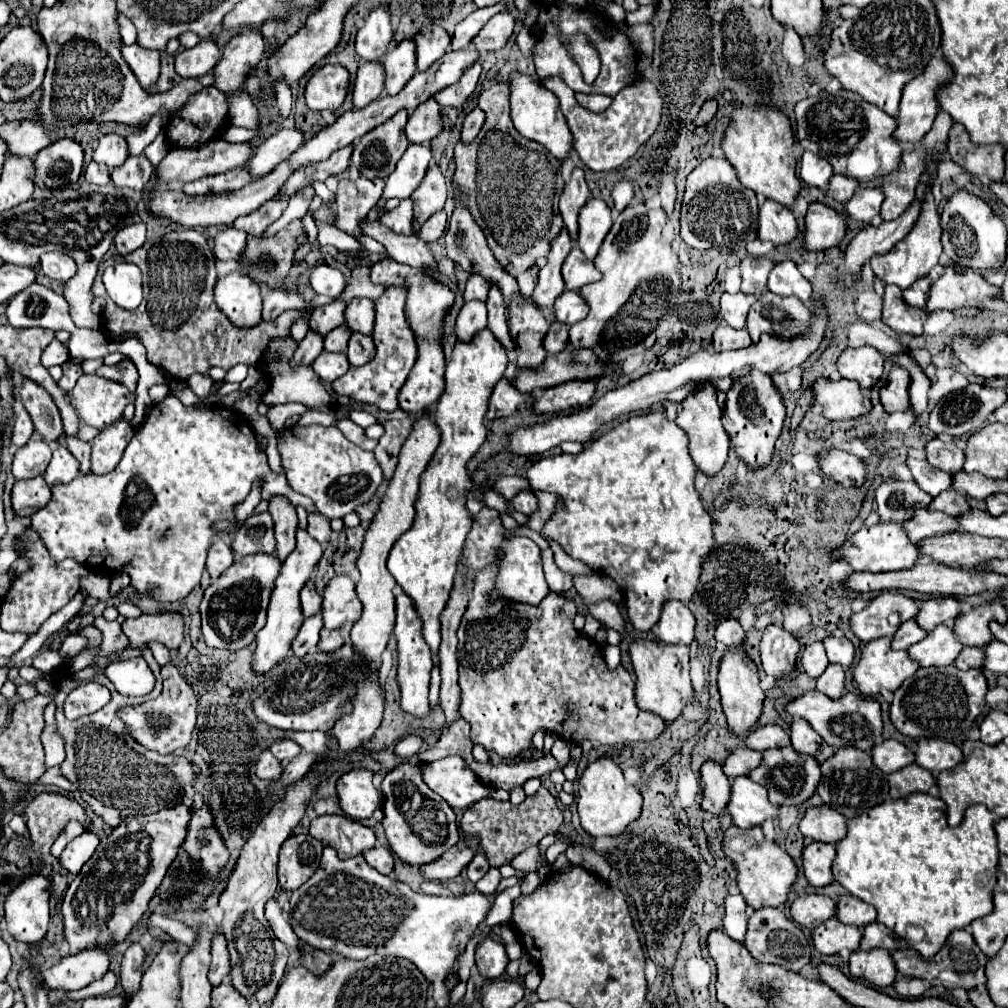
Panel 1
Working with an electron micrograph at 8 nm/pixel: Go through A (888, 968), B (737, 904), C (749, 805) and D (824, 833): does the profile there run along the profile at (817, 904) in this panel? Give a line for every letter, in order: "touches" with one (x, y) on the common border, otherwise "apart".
A: apart
B: apart
C: apart
D: apart

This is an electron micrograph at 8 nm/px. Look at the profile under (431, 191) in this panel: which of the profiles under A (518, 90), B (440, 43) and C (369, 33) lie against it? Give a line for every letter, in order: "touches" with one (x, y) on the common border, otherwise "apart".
A: apart
B: apart
C: apart

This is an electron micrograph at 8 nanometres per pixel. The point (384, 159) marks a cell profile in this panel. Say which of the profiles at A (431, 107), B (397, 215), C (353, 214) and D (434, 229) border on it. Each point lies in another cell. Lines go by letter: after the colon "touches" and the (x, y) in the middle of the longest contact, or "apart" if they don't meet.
A: touches (405, 127)
B: apart
C: touches (373, 178)
D: apart

